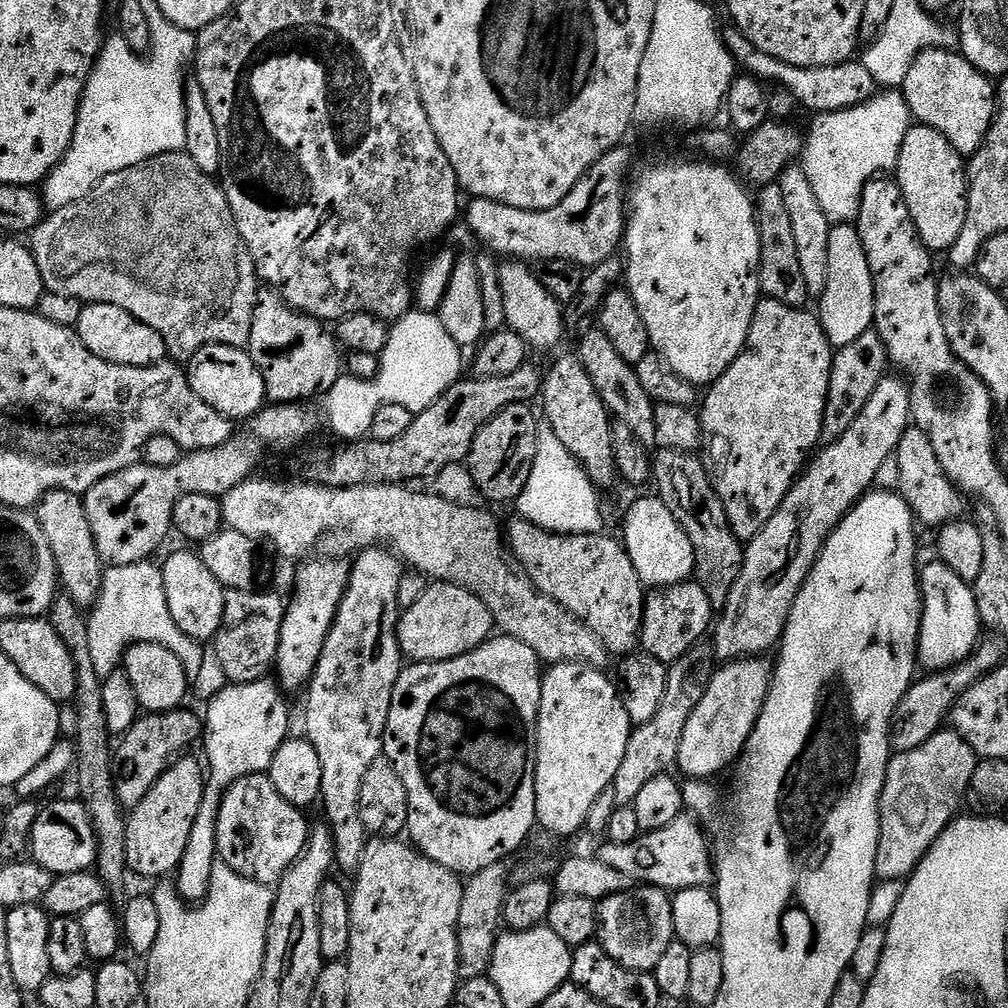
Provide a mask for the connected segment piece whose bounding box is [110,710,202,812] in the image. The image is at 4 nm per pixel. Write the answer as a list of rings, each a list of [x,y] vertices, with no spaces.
[[[184,711],[141,715],[132,727],[123,733],[124,745],[121,746],[117,758],[115,755],[115,764],[110,772],[113,777],[119,776],[122,779],[115,782],[112,794],[125,811],[131,812],[136,809],[141,804],[142,798],[153,788],[154,782],[167,768],[171,768],[177,757],[183,753],[180,751],[195,736],[197,739],[202,728],[201,721],[197,717],[195,720],[190,713]]]

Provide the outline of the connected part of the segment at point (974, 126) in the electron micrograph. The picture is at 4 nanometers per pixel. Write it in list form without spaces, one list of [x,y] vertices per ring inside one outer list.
[[[930,48],[920,52],[909,66],[909,72],[906,74],[902,87],[902,95],[913,117],[923,127],[938,130],[938,134],[942,134],[952,143],[952,149],[959,156],[970,158],[979,151],[981,144],[984,143],[984,135],[992,127],[992,117],[996,108],[993,81],[989,77],[980,75],[980,71],[969,60],[955,51]]]

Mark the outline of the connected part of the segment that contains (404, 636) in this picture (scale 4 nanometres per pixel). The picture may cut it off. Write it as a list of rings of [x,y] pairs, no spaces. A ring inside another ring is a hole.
[[[425,594],[412,606],[403,609],[404,617],[396,628],[396,644],[408,662],[417,665],[441,664],[443,660],[465,656],[489,639],[490,632],[484,625],[485,613],[481,612],[456,596]]]

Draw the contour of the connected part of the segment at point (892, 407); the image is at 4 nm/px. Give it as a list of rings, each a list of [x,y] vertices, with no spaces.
[[[891,378],[885,379],[859,414],[851,417],[850,423],[813,464],[811,461],[803,469],[770,522],[766,522],[754,539],[747,541],[740,572],[722,605],[724,613],[721,616],[719,613],[710,636],[720,662],[760,658],[767,648],[775,649],[779,645],[788,612],[820,548],[853,506],[865,499],[867,492],[864,491],[877,483],[878,470],[893,459],[900,439],[909,431],[909,393]]]

